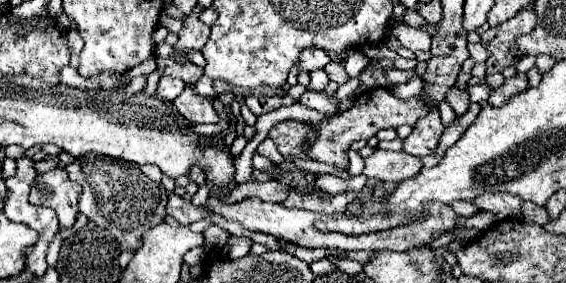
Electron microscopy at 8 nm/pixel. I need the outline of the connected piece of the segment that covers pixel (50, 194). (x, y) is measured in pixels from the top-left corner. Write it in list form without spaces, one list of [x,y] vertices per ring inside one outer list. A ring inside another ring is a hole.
[[[54,168],[50,172],[38,174],[38,180],[32,184],[30,204],[48,206],[56,210],[60,228],[72,228],[78,218],[78,198],[82,188],[78,182],[72,182],[64,170]]]

